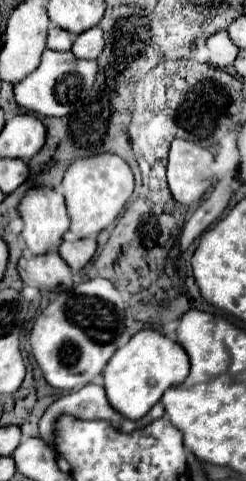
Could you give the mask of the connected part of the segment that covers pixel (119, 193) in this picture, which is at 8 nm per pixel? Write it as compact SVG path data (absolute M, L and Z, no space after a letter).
M112 153L76 159L62 179L62 193L66 197L68 215L72 221L70 231L76 237L96 237L102 229L116 221L126 201L132 197L134 173L122 157Z

